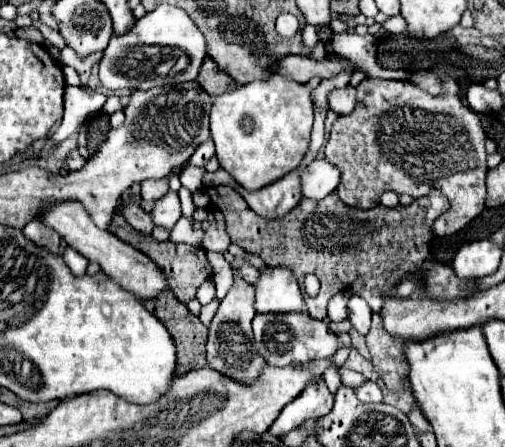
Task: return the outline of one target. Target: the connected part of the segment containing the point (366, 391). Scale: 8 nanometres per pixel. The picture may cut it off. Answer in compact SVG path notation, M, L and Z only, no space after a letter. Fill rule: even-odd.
M365 382L363 386L355 388L355 394L361 402L381 402L381 388L375 382Z

